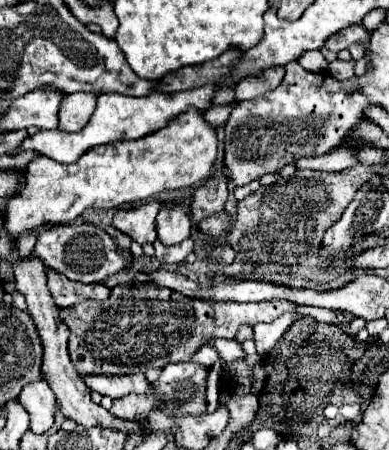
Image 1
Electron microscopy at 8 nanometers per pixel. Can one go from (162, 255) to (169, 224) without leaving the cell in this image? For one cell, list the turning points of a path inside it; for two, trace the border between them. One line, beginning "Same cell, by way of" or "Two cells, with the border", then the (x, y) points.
Two cells, with the border (157, 240), (160, 240), (164, 245), (172, 246), (178, 245), (178, 243), (181, 243), (182, 241), (188, 239), (188, 237), (191, 237)

